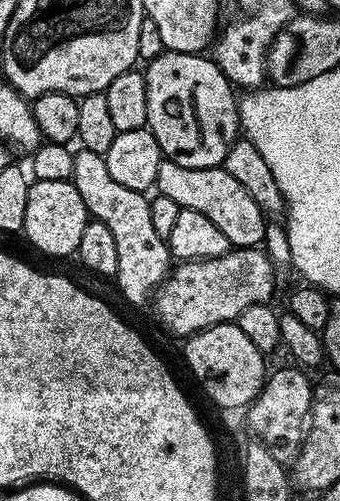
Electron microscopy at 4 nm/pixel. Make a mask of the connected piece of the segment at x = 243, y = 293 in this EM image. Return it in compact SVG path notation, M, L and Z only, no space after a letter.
M231 248L224 256L195 262L179 261L166 275L166 281L156 291L158 314L162 322L174 334L189 336L199 334L218 322L234 322L244 308L252 304L269 303L274 294L274 266L262 248Z

